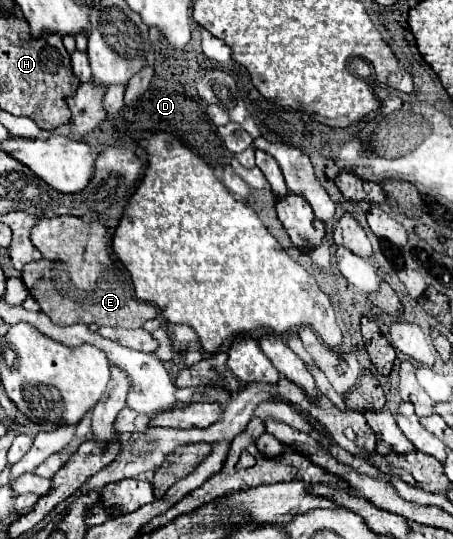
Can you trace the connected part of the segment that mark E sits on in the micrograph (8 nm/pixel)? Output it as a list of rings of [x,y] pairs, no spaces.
[[[70,215],[54,219],[42,217],[32,229],[32,243],[42,253],[42,259],[34,267],[24,265],[22,281],[56,325],[94,323],[138,329],[158,315],[154,305],[136,299],[128,273],[114,263],[102,223],[84,223]]]

